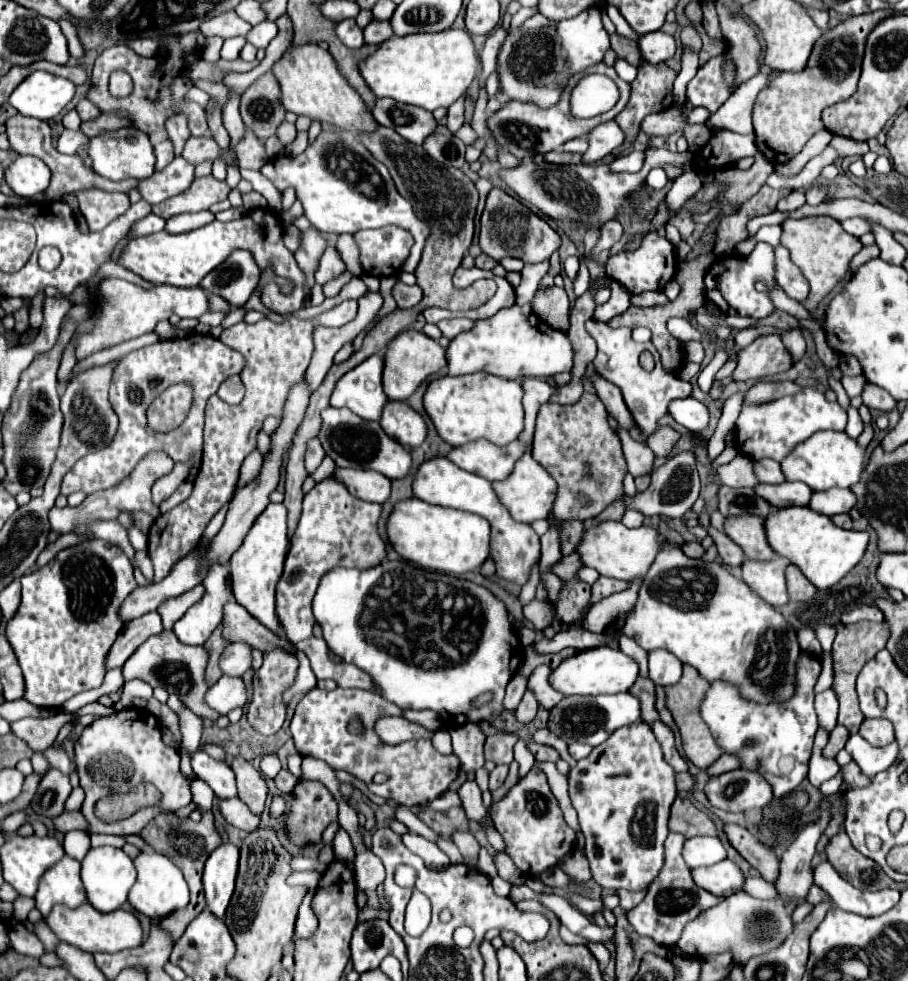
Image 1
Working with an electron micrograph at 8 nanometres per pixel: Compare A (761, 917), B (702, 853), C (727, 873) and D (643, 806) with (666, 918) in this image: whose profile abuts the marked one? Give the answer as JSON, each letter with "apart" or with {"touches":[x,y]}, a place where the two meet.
{"A":{"touches":[694,919]},"B":{"touches":[683,856]},"C":{"touches":[702,887]},"D":{"touches":[663,860]}}

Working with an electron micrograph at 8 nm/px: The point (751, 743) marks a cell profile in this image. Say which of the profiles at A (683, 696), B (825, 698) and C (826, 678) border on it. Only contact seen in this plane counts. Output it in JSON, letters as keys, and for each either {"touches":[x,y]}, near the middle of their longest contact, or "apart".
{"A":{"touches":[707,724]},"B":{"touches":[815,711]},"C":{"touches":[818,676]}}

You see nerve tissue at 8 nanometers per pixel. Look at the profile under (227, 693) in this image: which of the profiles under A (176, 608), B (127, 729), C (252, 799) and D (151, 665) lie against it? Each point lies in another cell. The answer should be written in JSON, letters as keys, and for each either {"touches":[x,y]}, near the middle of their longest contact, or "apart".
{"A":"apart","B":"apart","C":"apart","D":{"touches":[207,704]}}

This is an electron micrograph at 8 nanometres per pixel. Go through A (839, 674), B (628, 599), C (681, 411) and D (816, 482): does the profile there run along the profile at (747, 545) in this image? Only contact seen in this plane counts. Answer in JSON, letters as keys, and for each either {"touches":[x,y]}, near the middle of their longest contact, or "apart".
{"A":"apart","B":"apart","C":"apart","D":"apart"}

